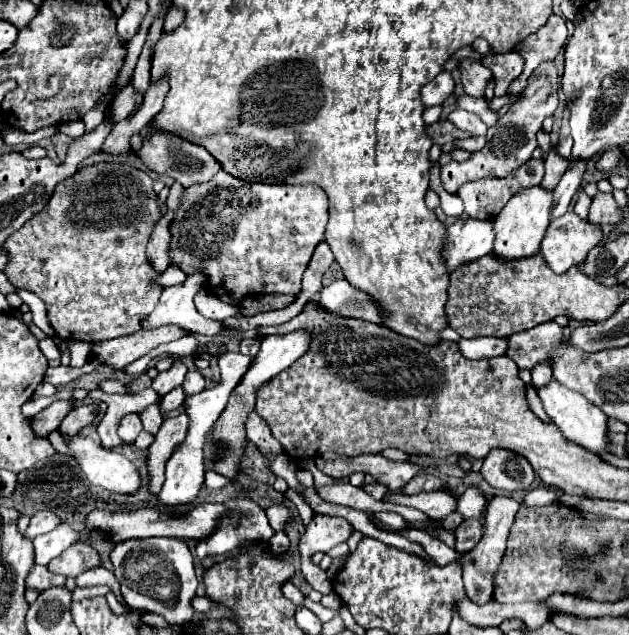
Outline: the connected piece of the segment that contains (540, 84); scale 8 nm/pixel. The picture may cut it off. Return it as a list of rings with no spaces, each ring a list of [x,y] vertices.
[[[543,61],[527,79],[527,87],[519,95],[515,103],[511,103],[509,111],[499,117],[499,121],[487,129],[487,143],[483,149],[469,155],[467,161],[451,161],[445,167],[441,167],[441,181],[445,191],[457,193],[459,185],[465,181],[475,181],[483,177],[503,177],[509,175],[519,163],[525,163],[531,159],[533,149],[537,147],[537,131],[541,129],[543,119],[553,115],[557,109],[557,87],[559,87],[559,73],[553,65],[553,61]]]

